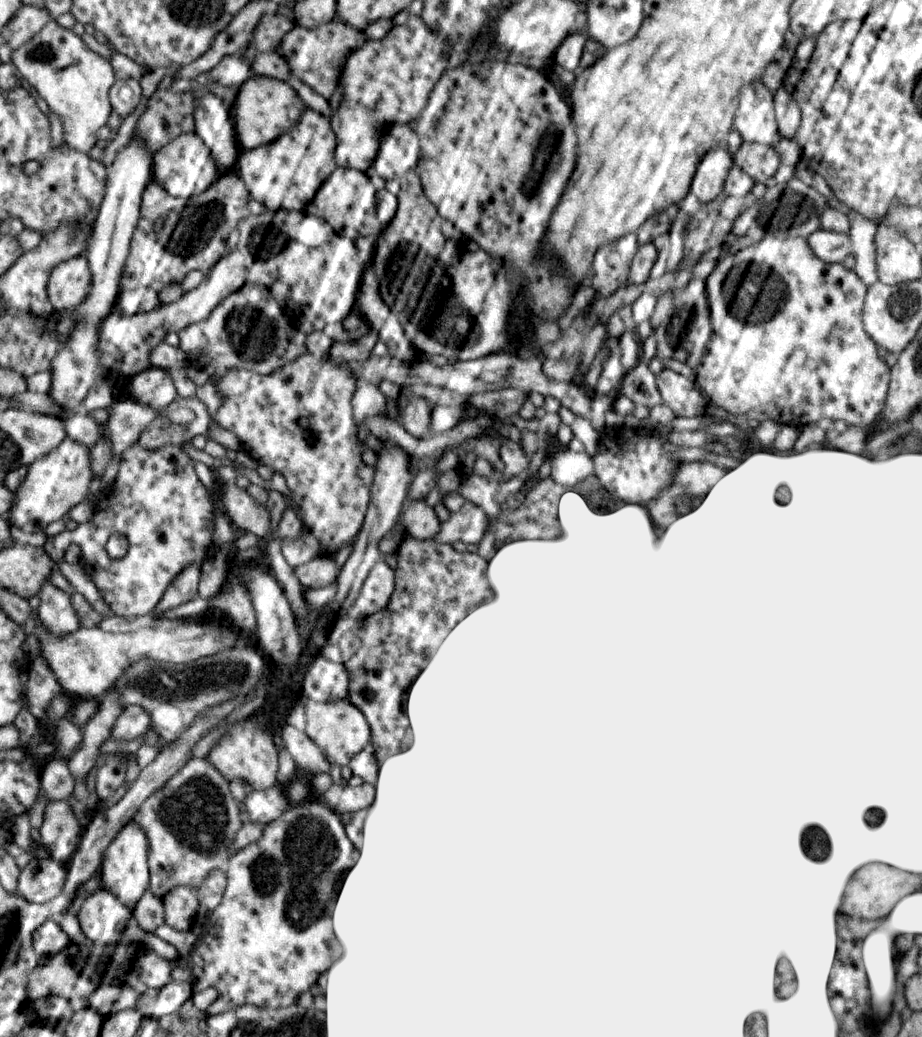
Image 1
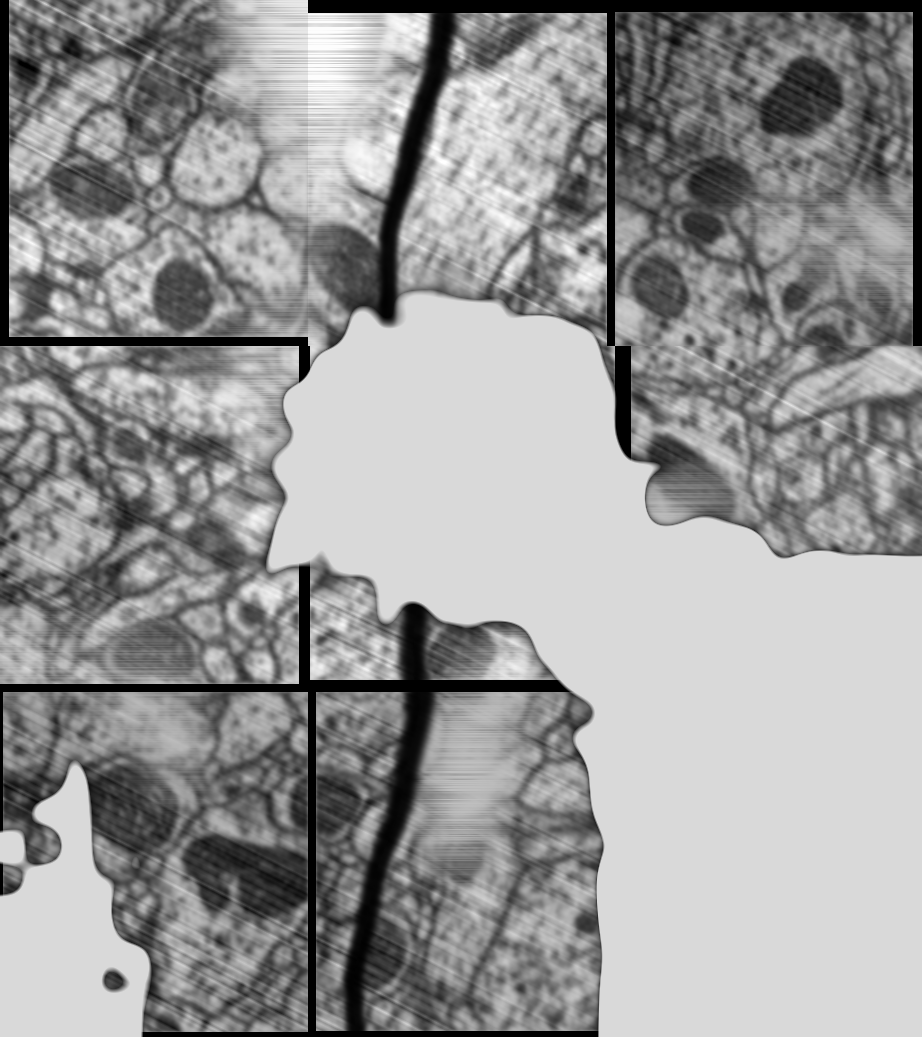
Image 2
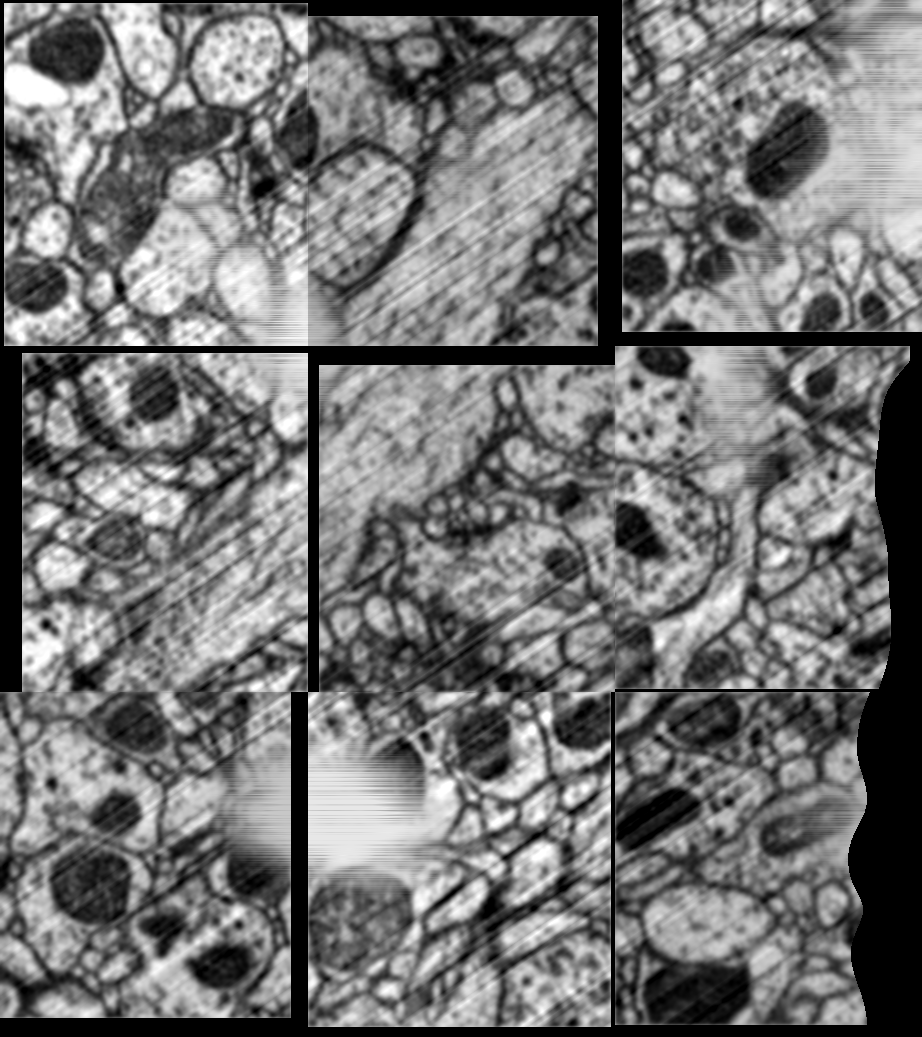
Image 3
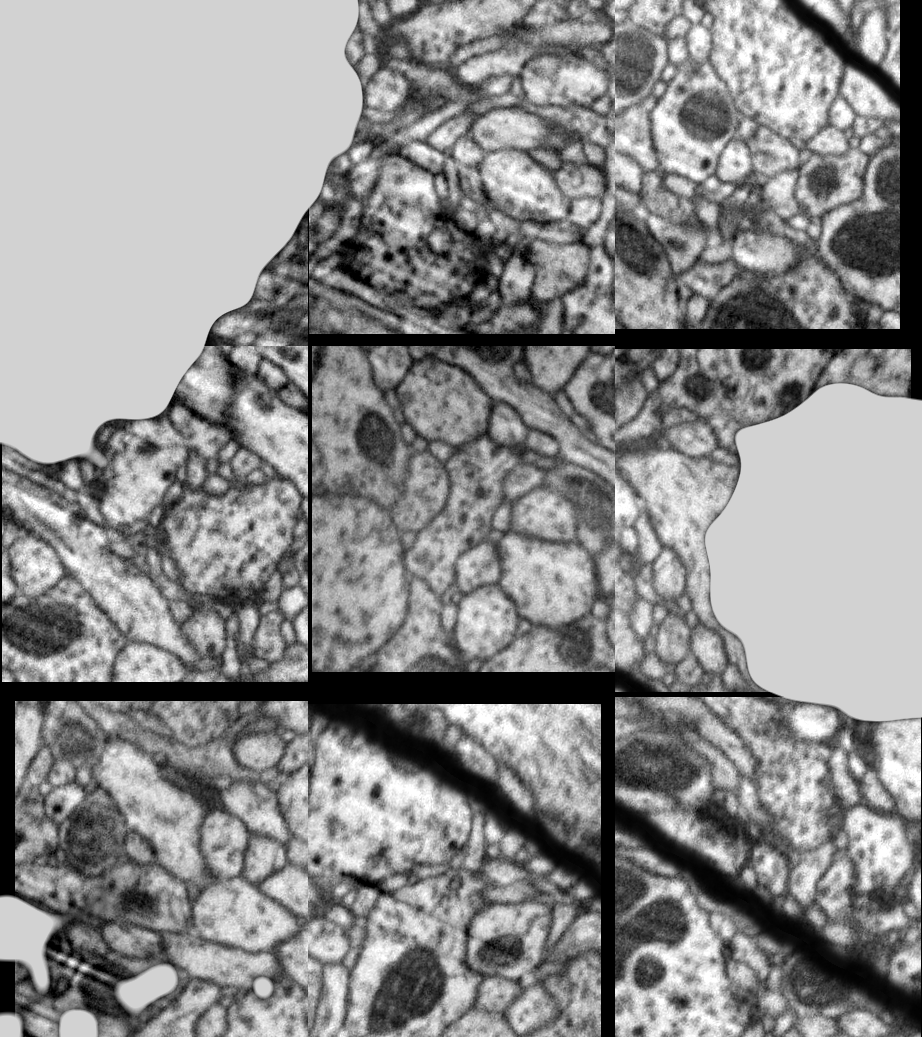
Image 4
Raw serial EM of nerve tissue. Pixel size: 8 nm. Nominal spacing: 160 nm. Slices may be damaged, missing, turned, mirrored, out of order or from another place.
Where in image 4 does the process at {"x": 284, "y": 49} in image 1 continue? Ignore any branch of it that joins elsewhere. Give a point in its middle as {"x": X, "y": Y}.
{"x": 475, "y": 471}

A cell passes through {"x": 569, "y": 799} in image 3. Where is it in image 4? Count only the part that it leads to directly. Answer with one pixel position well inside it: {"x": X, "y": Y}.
{"x": 224, "y": 842}

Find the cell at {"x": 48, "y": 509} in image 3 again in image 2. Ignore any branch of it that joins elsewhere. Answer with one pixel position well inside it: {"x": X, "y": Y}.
{"x": 11, "y": 419}

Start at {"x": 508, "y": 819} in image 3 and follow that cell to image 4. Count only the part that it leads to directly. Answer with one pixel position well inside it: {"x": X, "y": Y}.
{"x": 617, "y": 169}

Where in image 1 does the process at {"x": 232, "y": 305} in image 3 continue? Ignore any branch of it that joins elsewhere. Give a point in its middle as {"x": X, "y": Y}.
{"x": 347, "y": 201}

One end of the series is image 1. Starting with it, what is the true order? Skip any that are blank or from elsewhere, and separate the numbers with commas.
1, 4, 2, 3

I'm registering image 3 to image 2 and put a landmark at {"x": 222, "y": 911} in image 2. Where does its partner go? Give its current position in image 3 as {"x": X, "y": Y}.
{"x": 174, "y": 979}

